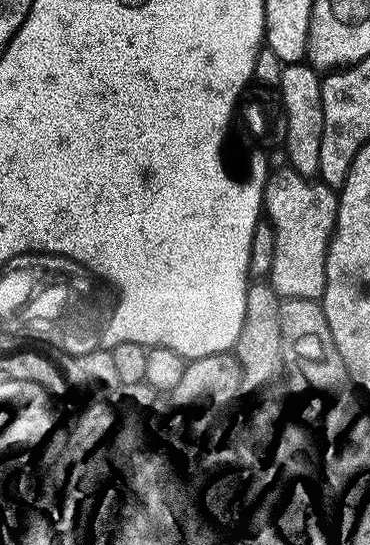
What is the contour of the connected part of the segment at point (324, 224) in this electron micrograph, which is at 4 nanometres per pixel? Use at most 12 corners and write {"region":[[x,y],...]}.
{"region":[[271,174],[270,281],[319,298],[342,193],[323,175]]}

